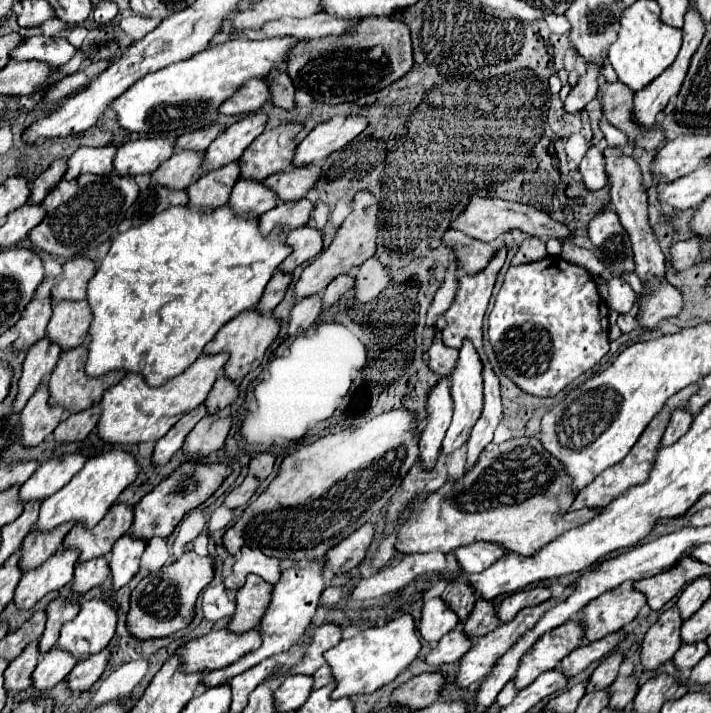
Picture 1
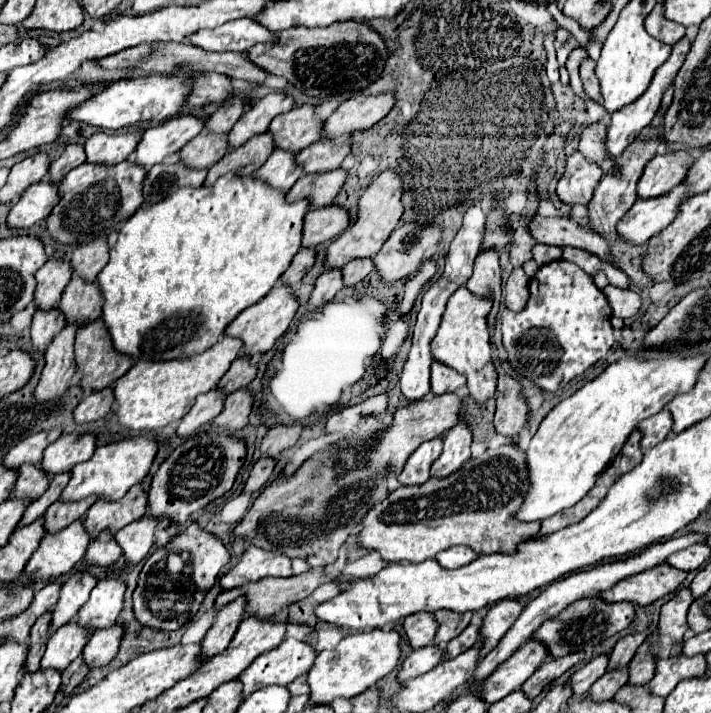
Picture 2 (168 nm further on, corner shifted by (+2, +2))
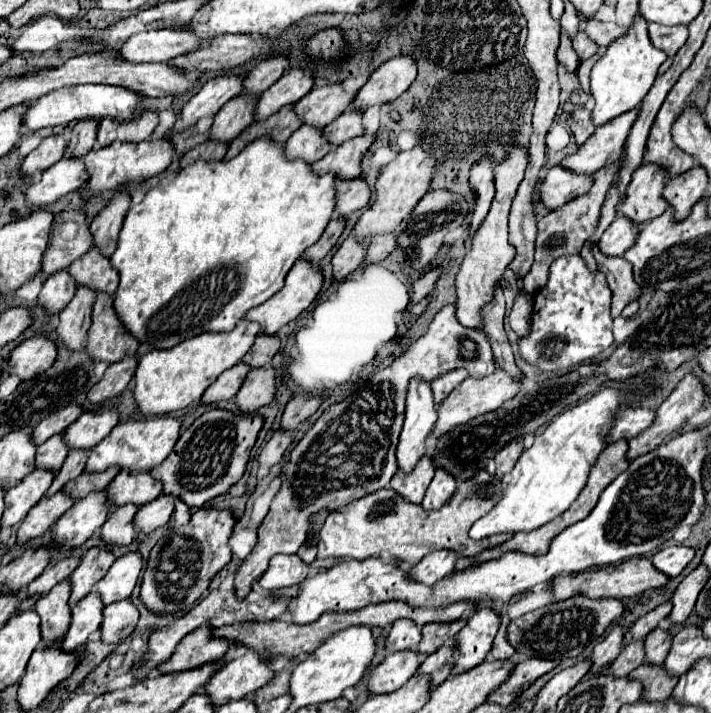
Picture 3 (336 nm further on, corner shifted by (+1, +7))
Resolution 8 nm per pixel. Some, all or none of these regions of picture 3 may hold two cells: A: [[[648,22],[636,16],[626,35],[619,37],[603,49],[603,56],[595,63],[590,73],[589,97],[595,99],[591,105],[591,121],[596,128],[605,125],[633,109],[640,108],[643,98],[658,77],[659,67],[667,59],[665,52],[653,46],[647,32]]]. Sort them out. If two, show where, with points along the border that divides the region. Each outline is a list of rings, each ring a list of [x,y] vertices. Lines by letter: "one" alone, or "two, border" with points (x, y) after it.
A: one

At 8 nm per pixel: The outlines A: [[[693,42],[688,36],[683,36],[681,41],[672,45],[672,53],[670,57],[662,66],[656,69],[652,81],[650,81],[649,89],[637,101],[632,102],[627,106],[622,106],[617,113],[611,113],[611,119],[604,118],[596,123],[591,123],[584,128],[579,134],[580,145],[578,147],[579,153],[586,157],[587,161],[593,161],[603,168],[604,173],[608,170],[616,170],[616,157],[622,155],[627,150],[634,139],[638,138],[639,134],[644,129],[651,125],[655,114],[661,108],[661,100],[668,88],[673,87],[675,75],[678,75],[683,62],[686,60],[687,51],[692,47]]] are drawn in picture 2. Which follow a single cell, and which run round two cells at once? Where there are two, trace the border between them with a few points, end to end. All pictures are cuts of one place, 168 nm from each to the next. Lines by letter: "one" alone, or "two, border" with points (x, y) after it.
A: two, border (610, 120), (606, 130), (605, 147), (615, 157)

